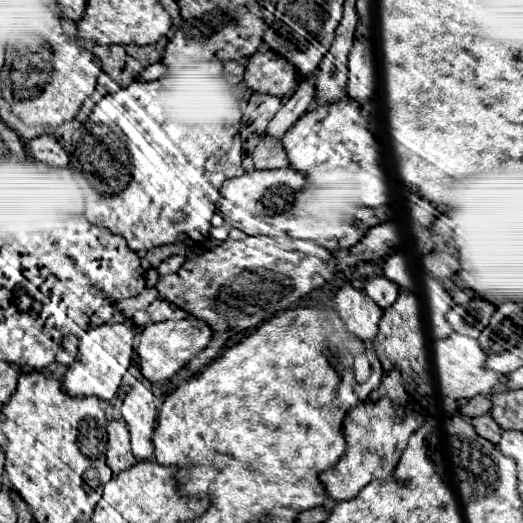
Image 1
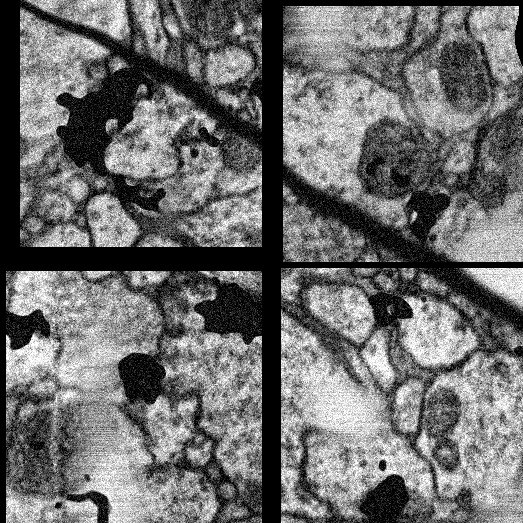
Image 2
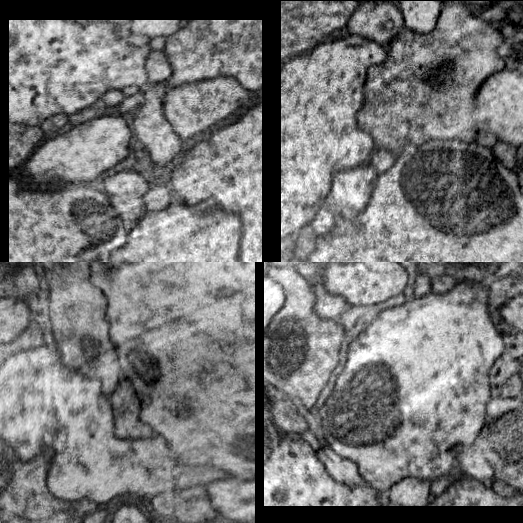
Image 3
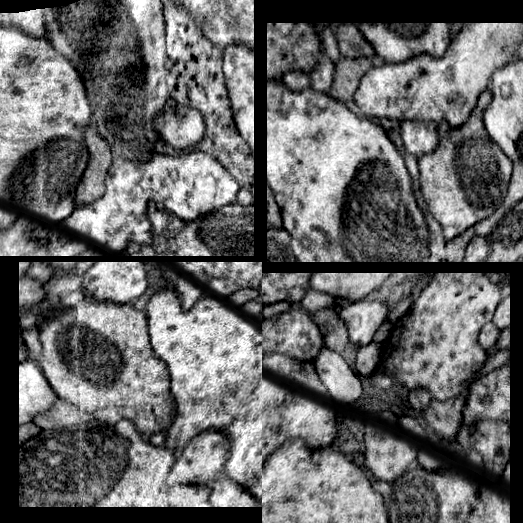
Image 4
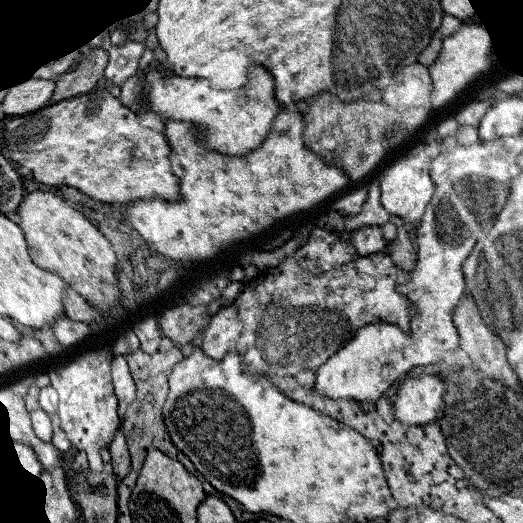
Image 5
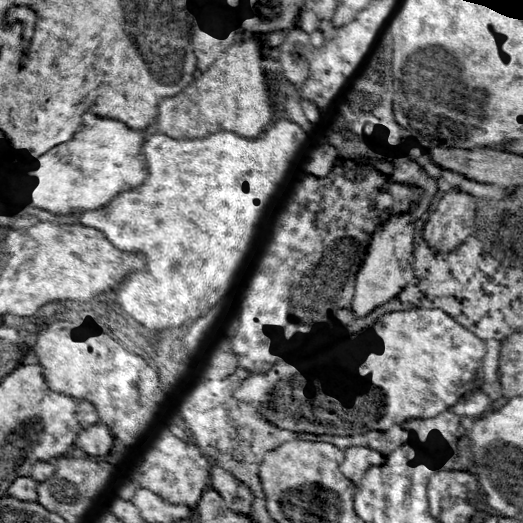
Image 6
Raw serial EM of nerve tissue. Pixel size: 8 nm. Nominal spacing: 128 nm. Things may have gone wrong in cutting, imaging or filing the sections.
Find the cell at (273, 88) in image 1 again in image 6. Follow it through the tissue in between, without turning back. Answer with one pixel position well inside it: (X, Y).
(450, 224)

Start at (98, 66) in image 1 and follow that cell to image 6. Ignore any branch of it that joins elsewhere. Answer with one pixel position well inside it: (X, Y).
(307, 494)

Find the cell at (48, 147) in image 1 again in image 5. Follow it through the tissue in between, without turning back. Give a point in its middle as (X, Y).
(120, 463)

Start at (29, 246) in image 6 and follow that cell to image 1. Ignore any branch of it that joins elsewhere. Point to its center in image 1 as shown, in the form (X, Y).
(141, 507)

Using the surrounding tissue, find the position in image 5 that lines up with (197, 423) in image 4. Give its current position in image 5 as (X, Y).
(278, 142)

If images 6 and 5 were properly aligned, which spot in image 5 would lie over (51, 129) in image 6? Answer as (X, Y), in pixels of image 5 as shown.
(203, 55)

